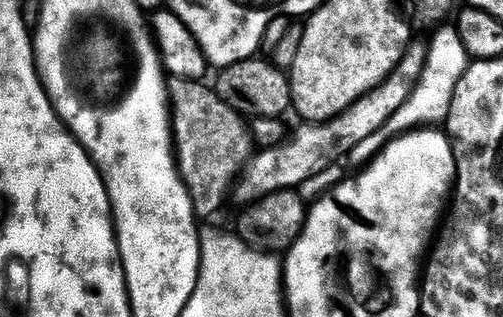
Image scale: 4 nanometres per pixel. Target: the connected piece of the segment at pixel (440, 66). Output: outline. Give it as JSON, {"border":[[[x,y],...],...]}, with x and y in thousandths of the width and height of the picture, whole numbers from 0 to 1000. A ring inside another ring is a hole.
{"border":[[[873,82],[857,110],[863,114],[851,123],[849,192],[823,287],[795,331],[795,344],[771,369],[759,401],[748,407],[744,420],[696,476],[694,511],[720,514],[712,521],[734,517],[775,454],[777,438],[793,435],[801,420],[813,420],[825,407],[847,407],[857,394],[885,391],[887,372],[895,363],[895,334],[907,268],[915,256],[915,243],[922,243],[938,189],[922,155],[922,129],[915,129],[909,82]]]}

